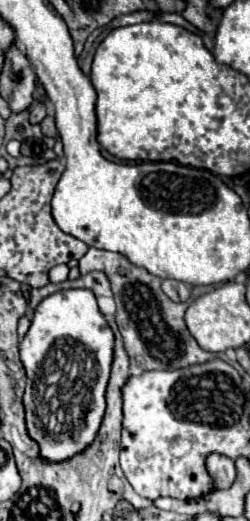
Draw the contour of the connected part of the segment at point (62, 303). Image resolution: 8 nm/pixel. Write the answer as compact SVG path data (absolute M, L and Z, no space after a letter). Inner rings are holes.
M65 289L65 291L57 291L49 297L45 297L33 311L31 317L31 325L29 331L25 333L23 341L23 353L21 353L21 361L25 365L27 371L27 391L25 391L25 411L27 411L27 429L31 431L31 437L39 443L43 457L45 459L67 459L67 455L75 455L75 451L83 451L83 447L91 445L95 439L95 431L99 429L99 423L103 419L103 411L105 411L105 385L109 379L109 369L111 369L111 359L113 359L113 331L109 329L105 317L101 315L95 295L89 289ZM39 365L55 365L57 375L61 375L57 387L61 387L61 391L69 391L67 395L57 395L61 399L61 403L65 405L65 425L67 429L61 431L57 437L49 437L47 433L43 433L43 427L37 425L37 411L35 411L35 387L33 381L37 377L37 369Z

